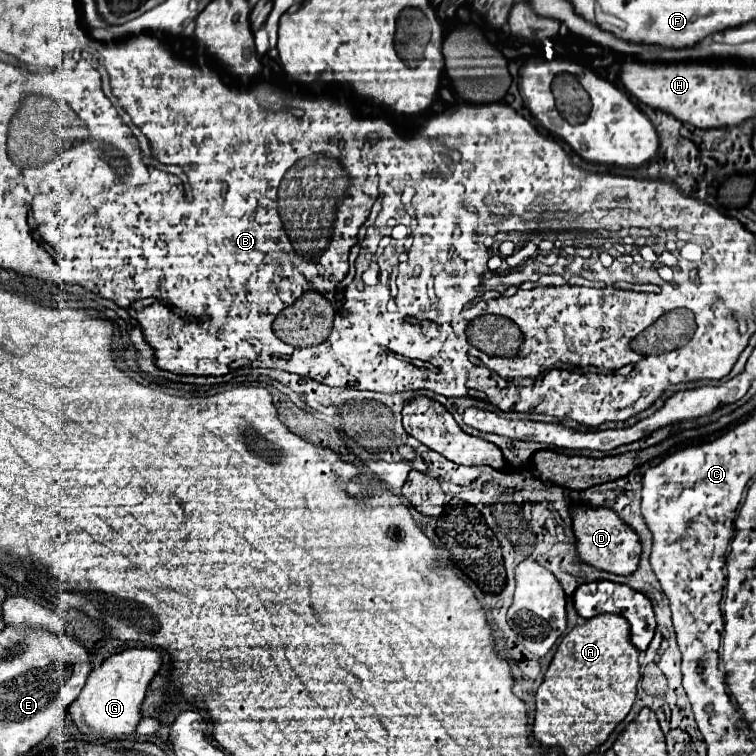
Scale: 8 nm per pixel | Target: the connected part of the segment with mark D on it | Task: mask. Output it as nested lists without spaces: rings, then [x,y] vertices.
[[[581,503],[581,505],[573,505],[571,517],[573,517],[573,533],[577,541],[577,555],[583,563],[615,575],[631,575],[637,571],[641,557],[641,541],[637,533],[619,519],[617,513],[609,511],[607,507],[589,507]]]

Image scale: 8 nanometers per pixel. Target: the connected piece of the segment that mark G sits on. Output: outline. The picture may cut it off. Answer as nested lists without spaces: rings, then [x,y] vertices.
[[[125,649],[107,657],[99,669],[93,669],[87,677],[79,697],[69,705],[69,715],[83,735],[95,735],[91,739],[125,739],[131,735],[141,719],[141,703],[145,691],[161,667],[161,653],[155,649]]]

